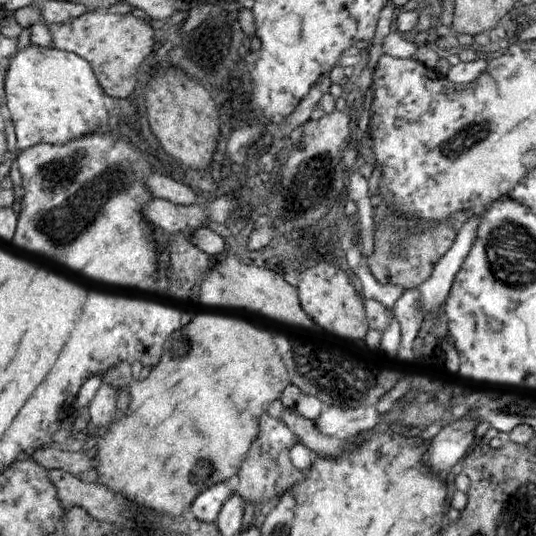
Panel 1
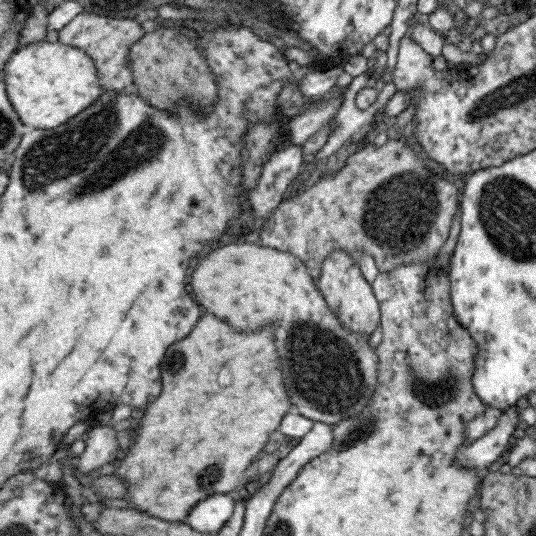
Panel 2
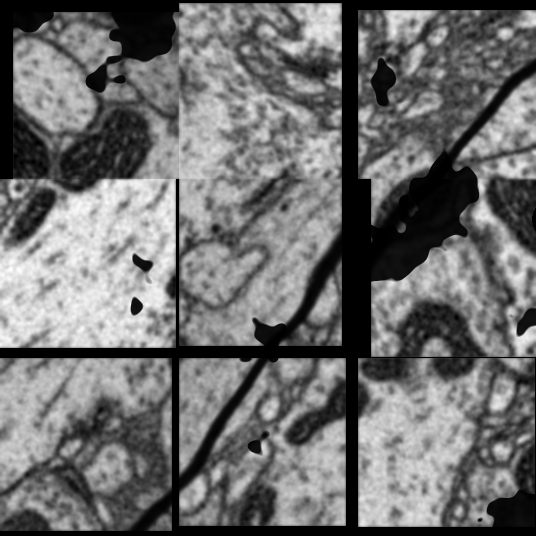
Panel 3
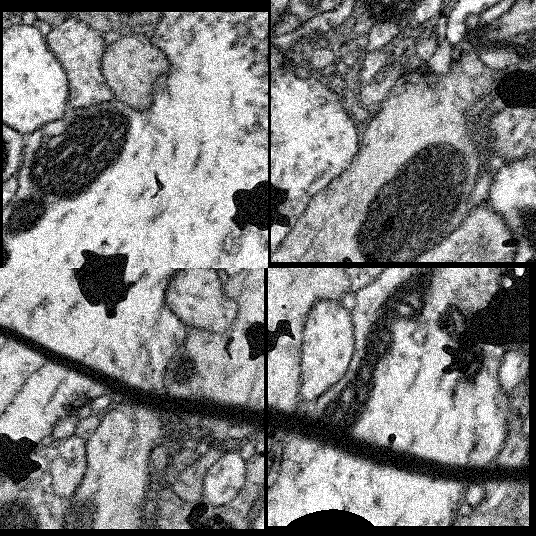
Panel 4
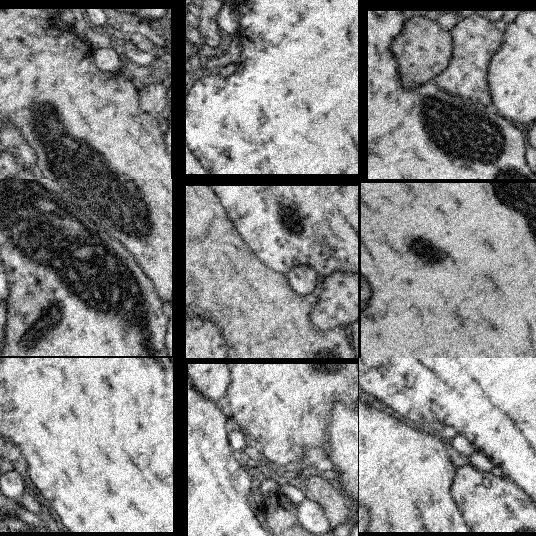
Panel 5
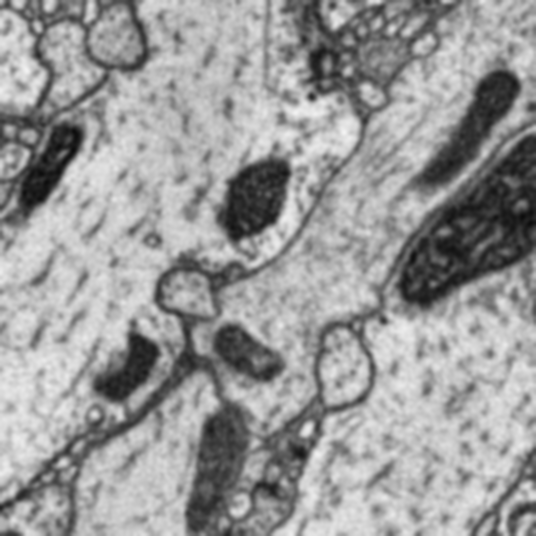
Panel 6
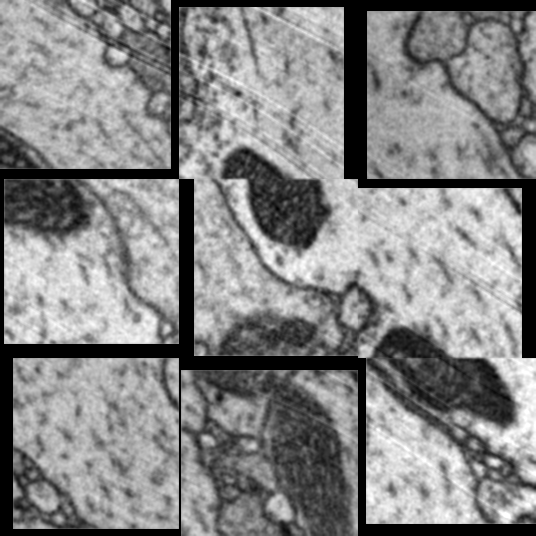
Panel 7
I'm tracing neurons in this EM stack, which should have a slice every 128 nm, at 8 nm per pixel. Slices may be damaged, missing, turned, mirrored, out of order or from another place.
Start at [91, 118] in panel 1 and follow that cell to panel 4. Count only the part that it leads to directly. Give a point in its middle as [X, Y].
[19, 79]

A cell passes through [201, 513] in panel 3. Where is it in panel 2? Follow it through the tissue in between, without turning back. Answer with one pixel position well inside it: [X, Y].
[132, 524]

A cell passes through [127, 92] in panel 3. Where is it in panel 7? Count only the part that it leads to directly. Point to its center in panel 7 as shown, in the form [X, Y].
[490, 71]

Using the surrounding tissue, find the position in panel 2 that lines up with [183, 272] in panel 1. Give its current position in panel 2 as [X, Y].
[194, 256]

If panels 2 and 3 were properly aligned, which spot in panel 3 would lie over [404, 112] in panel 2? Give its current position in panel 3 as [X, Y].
[407, 138]

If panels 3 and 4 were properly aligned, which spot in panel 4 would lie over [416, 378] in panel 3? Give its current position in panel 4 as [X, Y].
[415, 403]

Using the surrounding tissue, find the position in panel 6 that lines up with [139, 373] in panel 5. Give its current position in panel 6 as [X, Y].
[389, 379]

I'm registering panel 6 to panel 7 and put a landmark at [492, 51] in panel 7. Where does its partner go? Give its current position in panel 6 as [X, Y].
[57, 59]

